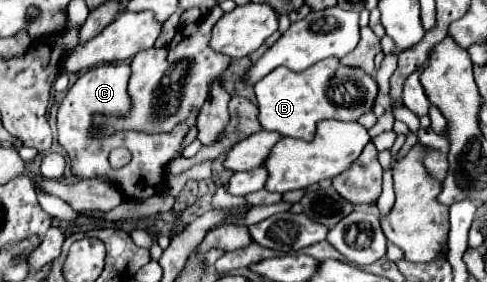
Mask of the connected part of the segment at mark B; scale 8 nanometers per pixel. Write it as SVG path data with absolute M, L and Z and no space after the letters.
M324 59L302 73L294 73L288 67L276 67L254 85L254 91L262 129L276 131L282 137L312 141L318 121L356 121L362 113L368 113L374 105L378 87L372 77L364 75L364 71L344 67L338 59Z

